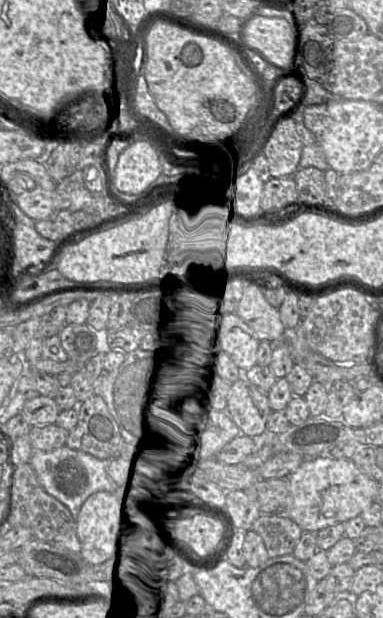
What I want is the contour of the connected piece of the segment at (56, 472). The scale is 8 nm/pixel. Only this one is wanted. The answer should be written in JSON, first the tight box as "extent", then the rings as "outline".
{"extent":[29,445,120,520],"outline":[[[66,445],[52,451],[34,450],[29,463],[46,492],[67,506],[75,520],[90,495],[100,491],[113,492],[120,488],[109,478],[105,461]]]}

